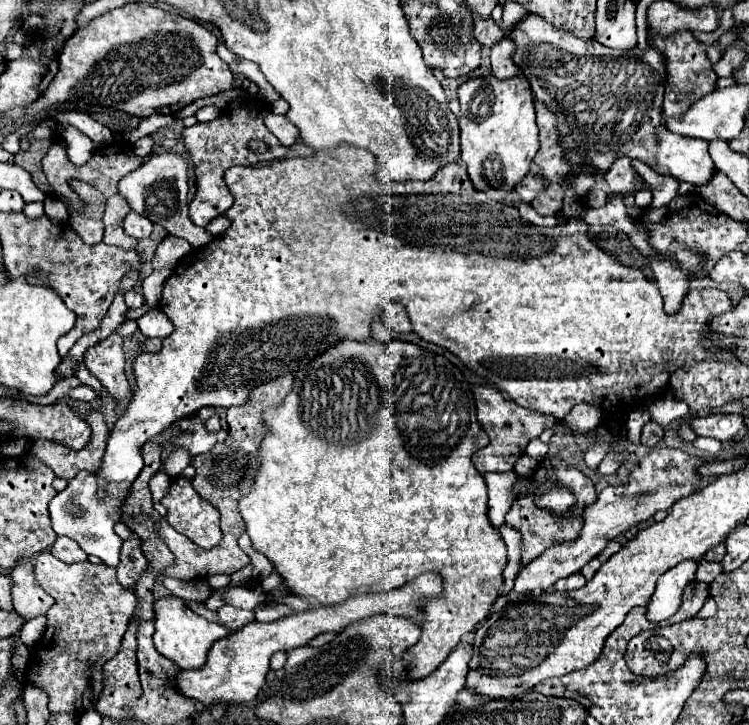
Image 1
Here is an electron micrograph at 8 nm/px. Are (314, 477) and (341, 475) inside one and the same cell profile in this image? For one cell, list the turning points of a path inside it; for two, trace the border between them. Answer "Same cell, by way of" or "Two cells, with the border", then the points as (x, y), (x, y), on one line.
Same cell, by way of (327, 473)

